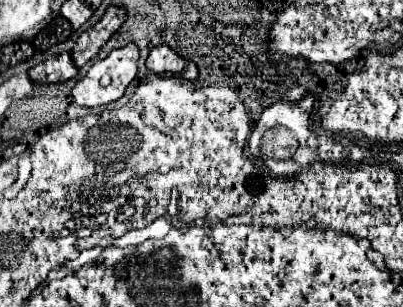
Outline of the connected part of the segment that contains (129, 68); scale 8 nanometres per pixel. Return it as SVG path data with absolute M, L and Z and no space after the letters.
M130 43L114 49L106 59L94 63L72 89L74 101L82 107L100 107L120 99L136 77L138 55L138 47Z

